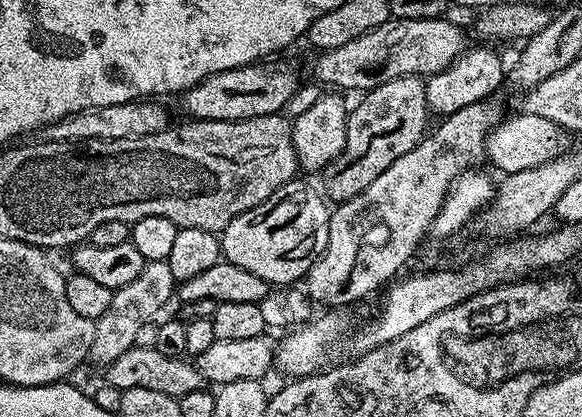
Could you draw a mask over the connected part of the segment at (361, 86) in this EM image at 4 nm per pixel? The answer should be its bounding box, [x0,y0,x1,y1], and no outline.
[313,18,468,94]

